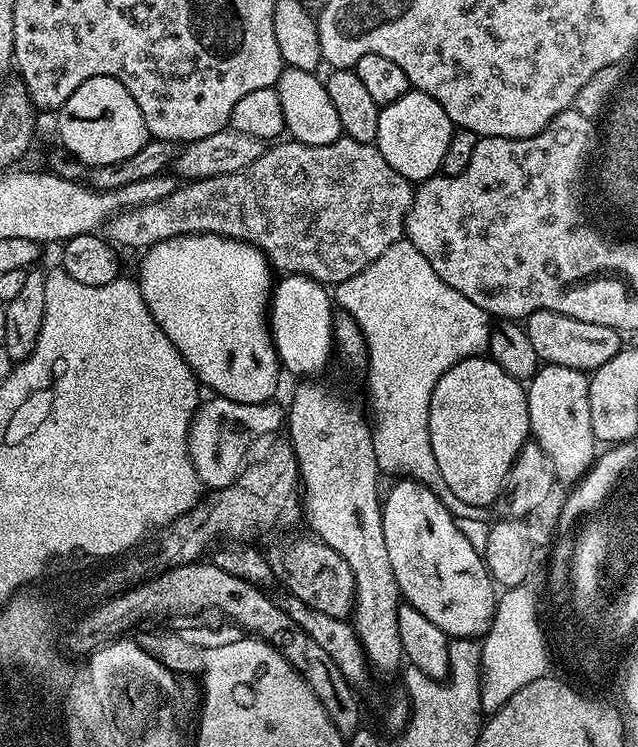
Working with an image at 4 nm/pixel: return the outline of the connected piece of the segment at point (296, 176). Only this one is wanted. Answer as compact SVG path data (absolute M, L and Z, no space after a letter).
M343 134L326 146L300 144L294 139L289 139L287 141L288 144L280 143L284 142L276 142L271 146L265 147L262 158L258 158L258 162L250 162L250 166L246 166L246 170L234 170L234 174L218 174L214 178L190 180L181 183L170 194L166 194L166 198L158 198L158 202L146 202L144 206L125 208L117 212L106 225L107 239L121 249L124 247L147 250L158 242L166 242L170 238L189 236L190 234L225 236L226 238L241 240L247 244L253 244L267 258L269 265L277 273L309 276L311 280L317 280L318 283L325 286L335 286L346 282L346 278L354 278L354 274L366 270L366 266L370 266L370 262L374 262L374 258L378 258L384 251L390 250L390 246L394 246L394 242L405 239L404 223L406 222L406 214L412 205L414 184L413 181L402 178L402 174L398 174L398 170L394 170L394 166L390 166L390 162L386 162L386 158L382 158L382 154L375 144L358 142L354 138Z

